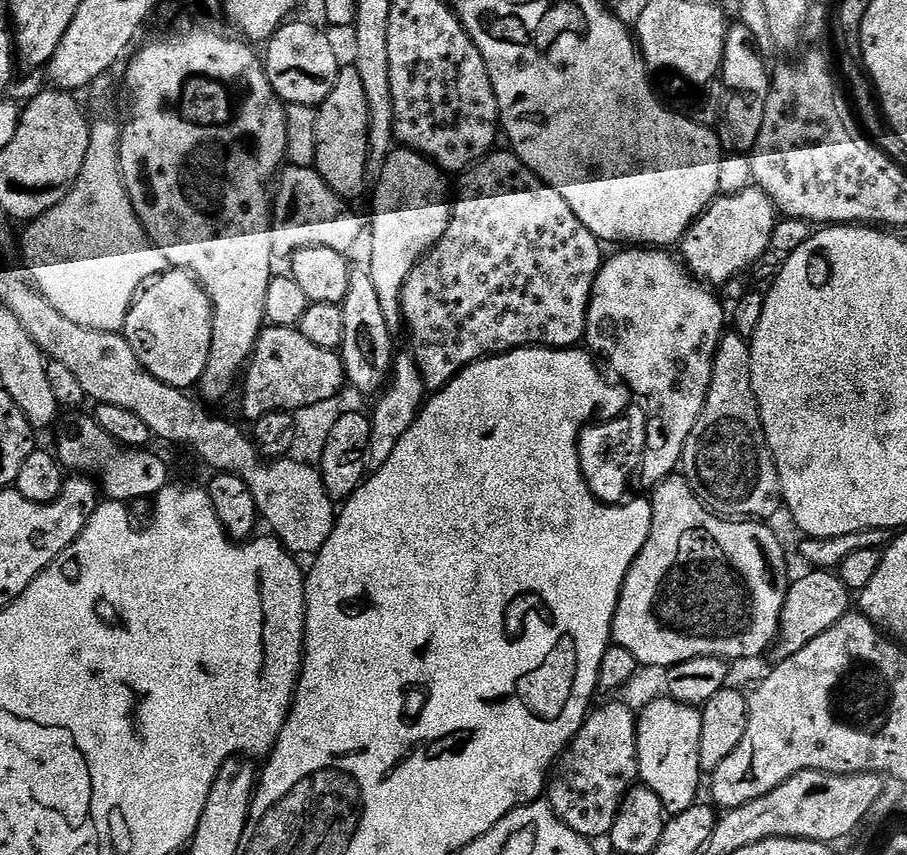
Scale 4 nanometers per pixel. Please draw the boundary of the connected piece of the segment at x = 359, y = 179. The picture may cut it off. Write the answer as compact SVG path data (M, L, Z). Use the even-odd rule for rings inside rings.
M354 66L341 67L334 90L318 105L316 113L316 162L314 165L330 190L345 198L353 198L364 188L368 176L368 107L362 78Z

